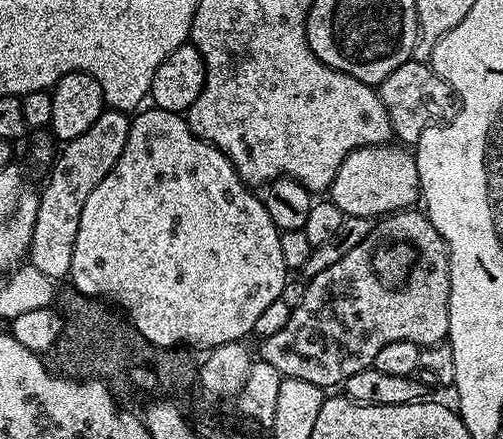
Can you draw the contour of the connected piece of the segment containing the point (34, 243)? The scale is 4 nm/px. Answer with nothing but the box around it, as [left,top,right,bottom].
[29,109,130,279]

